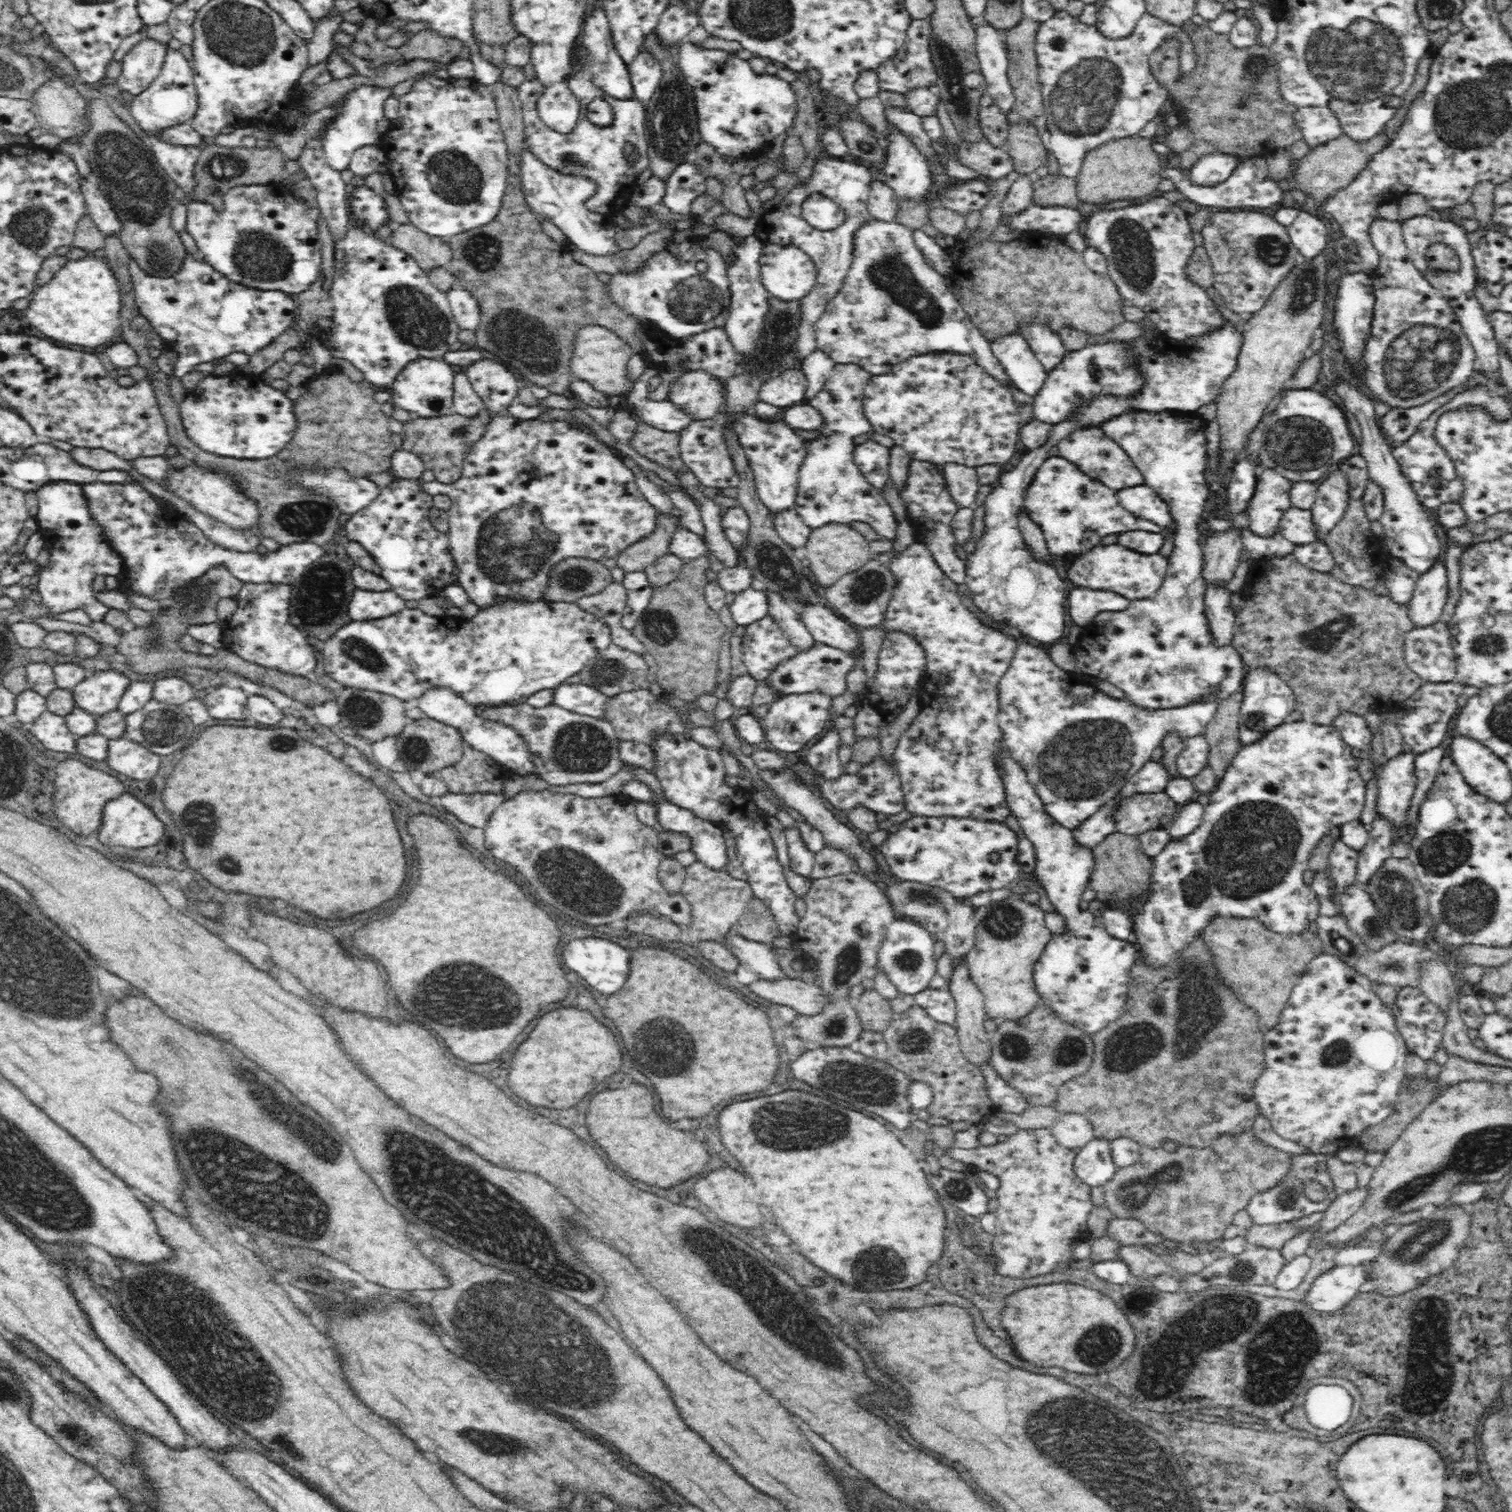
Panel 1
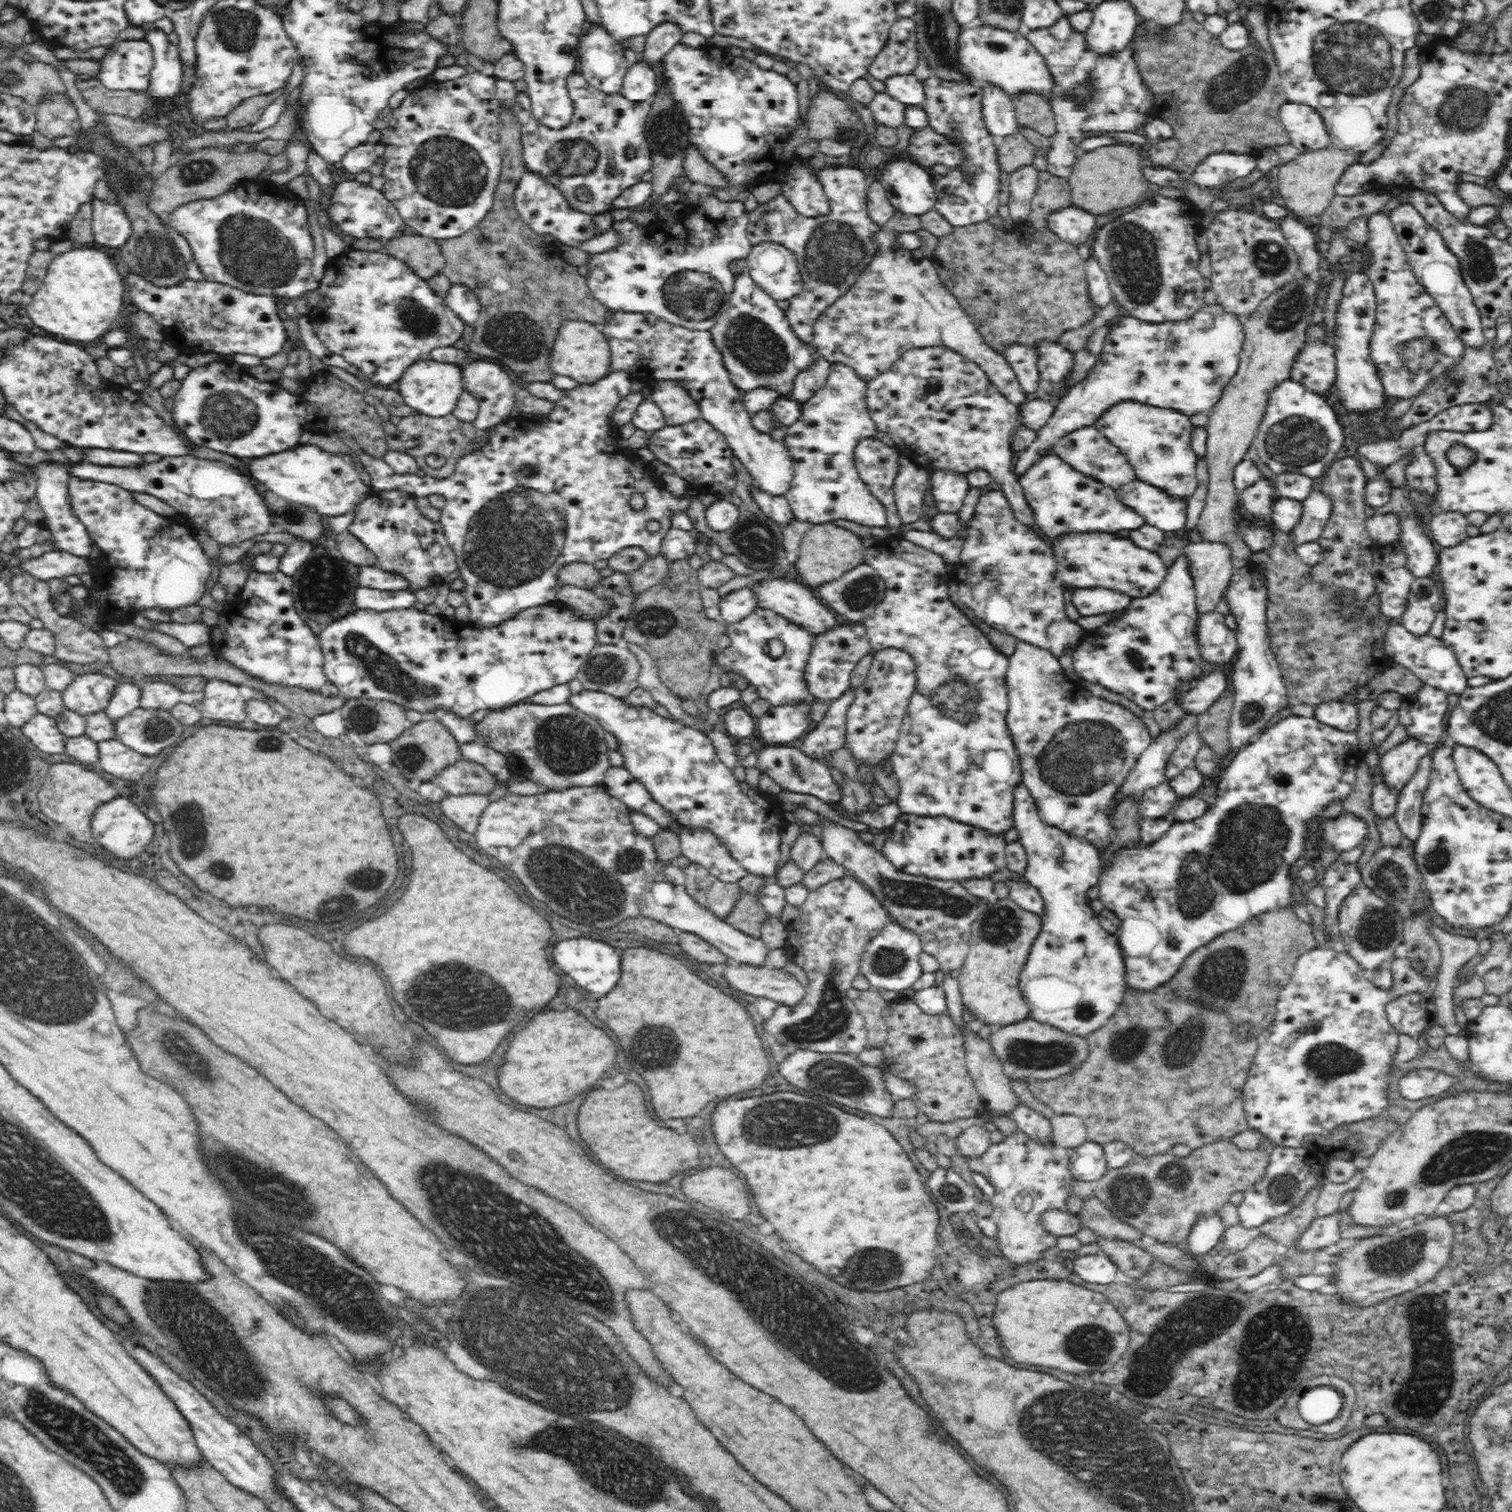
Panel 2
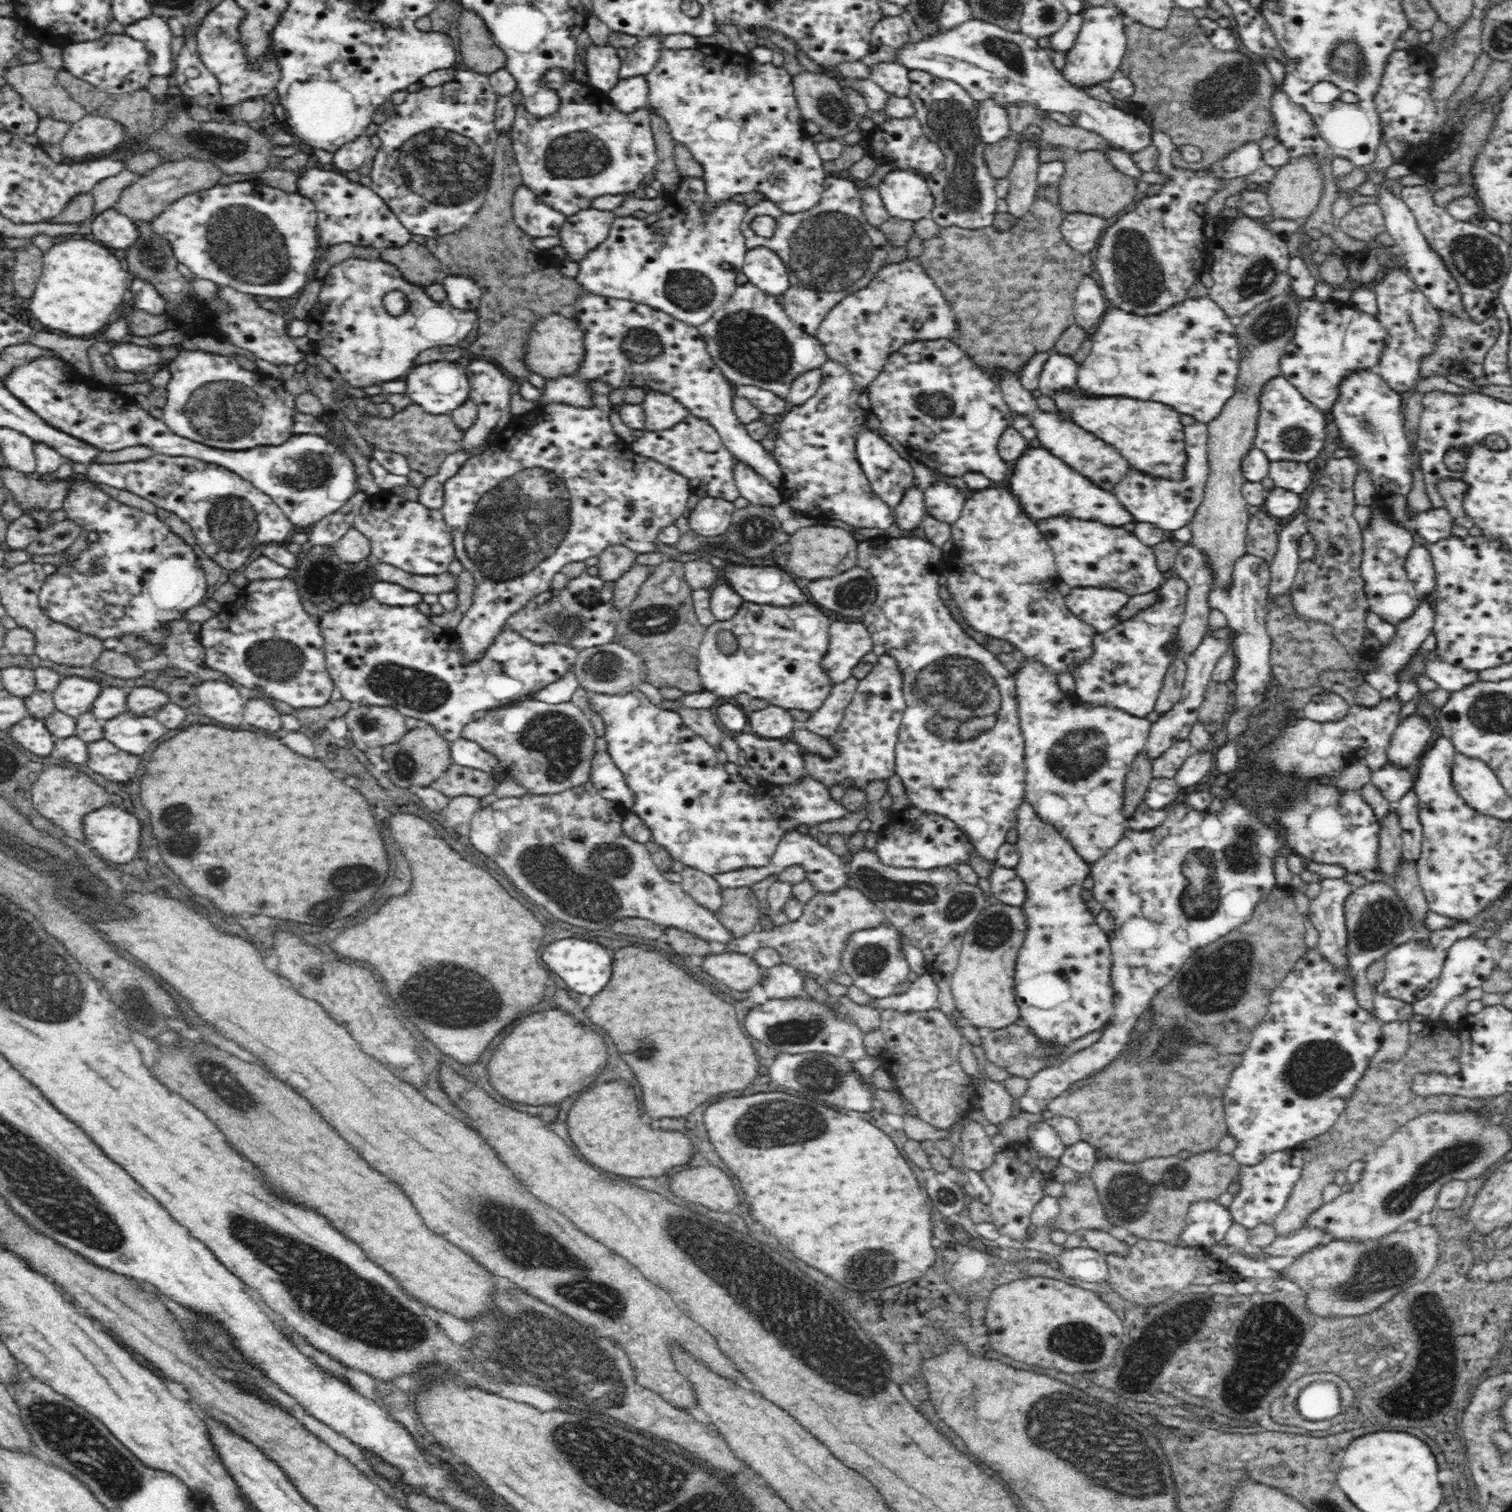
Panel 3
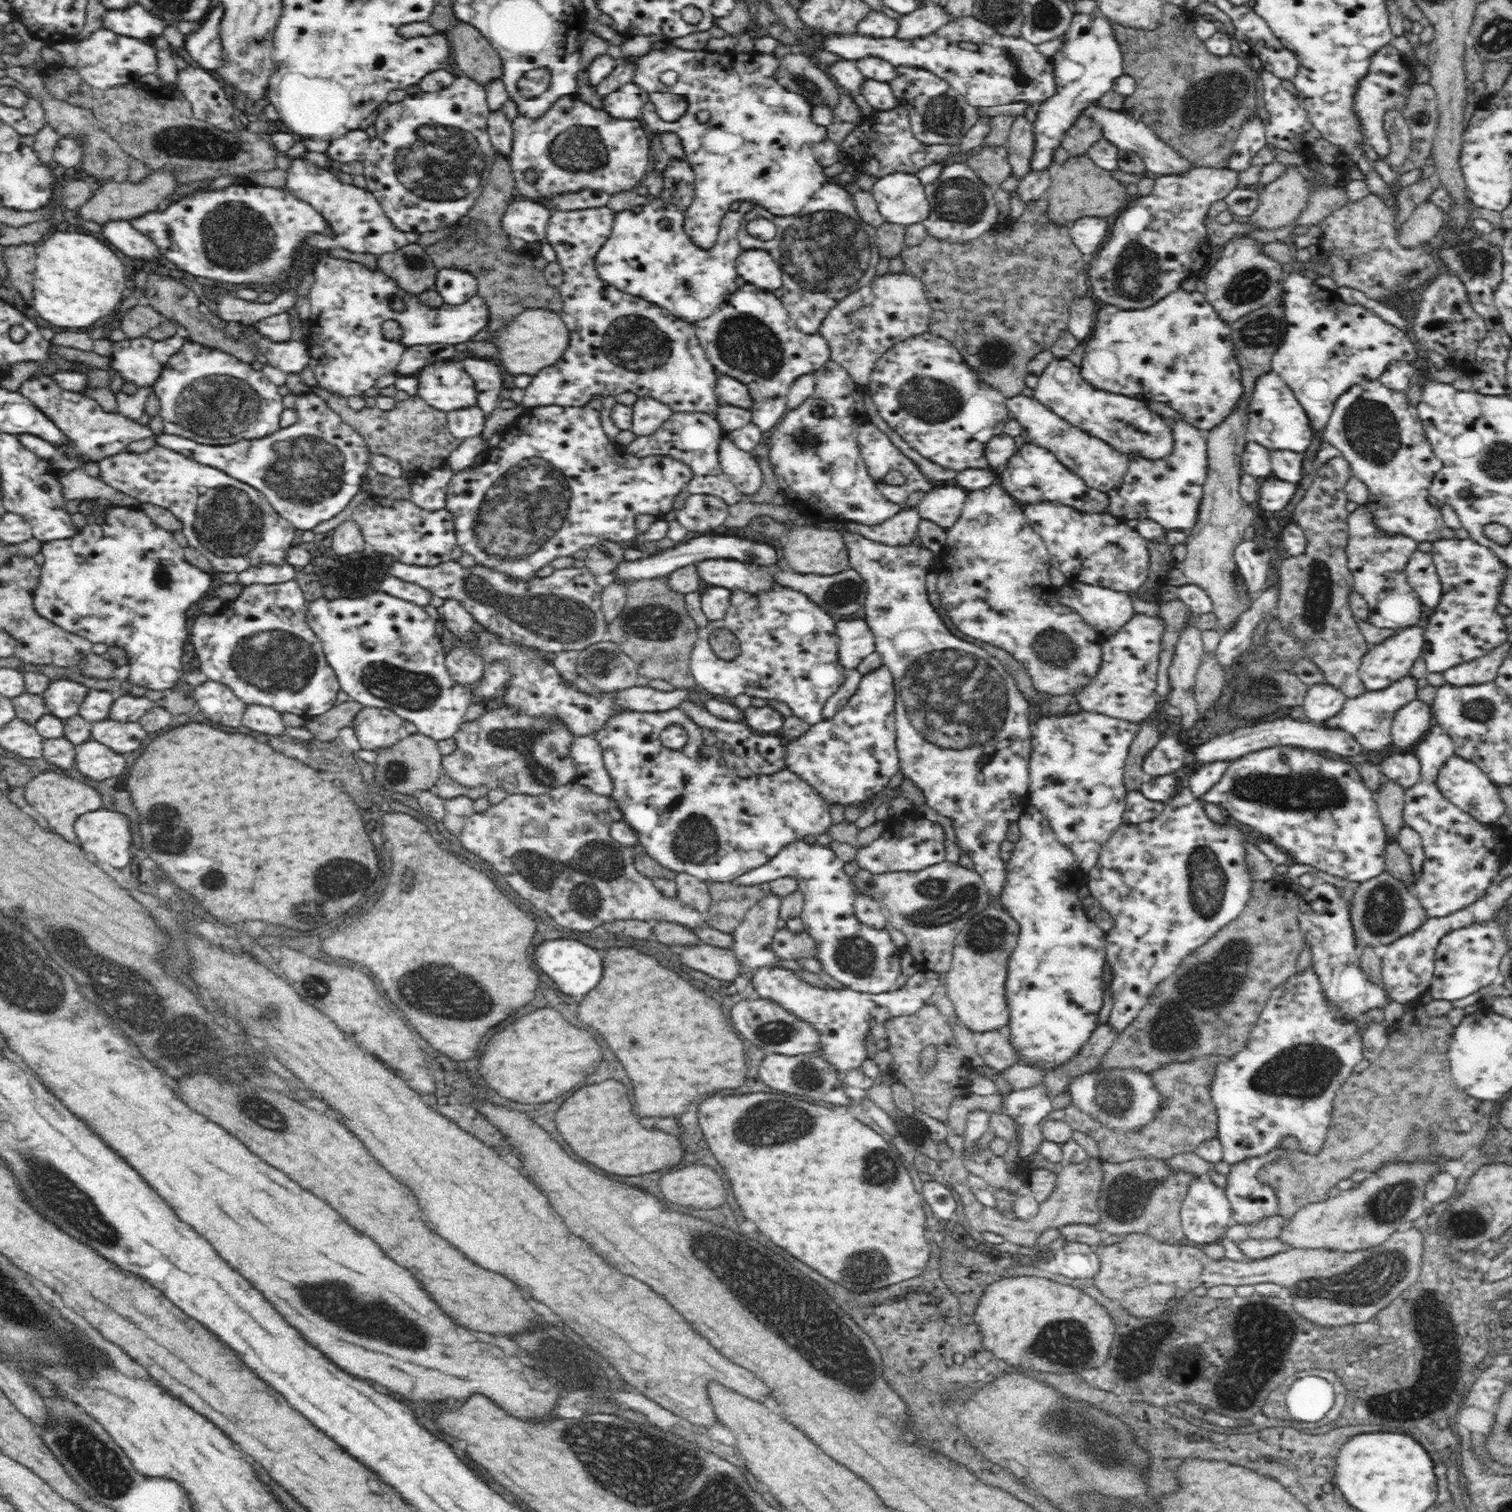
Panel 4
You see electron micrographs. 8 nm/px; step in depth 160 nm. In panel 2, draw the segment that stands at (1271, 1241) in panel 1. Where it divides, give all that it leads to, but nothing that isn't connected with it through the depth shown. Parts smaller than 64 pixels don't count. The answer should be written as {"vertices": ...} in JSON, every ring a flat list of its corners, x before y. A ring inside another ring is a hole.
{"vertices":[[1318,1189,1310,1192,1298,1207,1293,1208,1287,1215,1264,1223,1257,1228,1255,1233,1288,1248,1294,1248,1297,1244,1296,1240,1300,1240,1304,1232,1308,1230,1308,1226,1316,1218,1315,1204,1319,1194]]}

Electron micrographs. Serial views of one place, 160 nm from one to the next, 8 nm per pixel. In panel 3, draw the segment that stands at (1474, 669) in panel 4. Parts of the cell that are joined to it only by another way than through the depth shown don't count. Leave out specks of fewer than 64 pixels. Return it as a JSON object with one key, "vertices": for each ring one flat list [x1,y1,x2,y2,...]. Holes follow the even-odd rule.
{"vertices":[[1428,651,1421,658,1423,674,1432,682,1436,682,1442,690,1458,692,1469,684,1478,681,1477,673,1465,668,1450,664,1446,659,1438,655,1438,651]]}

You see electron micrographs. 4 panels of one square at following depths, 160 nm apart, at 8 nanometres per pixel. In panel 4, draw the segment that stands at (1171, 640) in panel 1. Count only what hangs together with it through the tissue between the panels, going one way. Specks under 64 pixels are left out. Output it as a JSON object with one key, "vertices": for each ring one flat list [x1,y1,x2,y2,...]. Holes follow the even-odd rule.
{"vertices":[[1054,358,1040,375,1036,388,1033,389,1032,396,1046,405,1057,416,1066,420,1069,424,1087,432,1090,436,1107,442,1112,448,1123,452,1131,458,1141,458,1146,460,1165,460,1172,455,1175,448,1173,428,1168,420,1164,419,1159,413,1152,412,1150,404,1132,400,1128,396,1120,393,1104,392,1094,388,1084,382,1079,373,1079,367,1069,362,1067,359],[1135,613,1118,632,1106,638,1101,644,1101,661,1096,674,1074,694,1081,708,1129,721,1151,718,1161,705,1155,692,1164,631,1165,622,1159,615]]}

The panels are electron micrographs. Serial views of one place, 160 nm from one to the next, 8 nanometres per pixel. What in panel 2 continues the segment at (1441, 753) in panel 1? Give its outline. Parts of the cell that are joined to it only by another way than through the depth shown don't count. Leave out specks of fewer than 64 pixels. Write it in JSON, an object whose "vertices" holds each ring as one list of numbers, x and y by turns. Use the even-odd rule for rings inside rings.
{"vertices":[[1432,751,1419,763,1417,772,1408,782,1407,788,1397,797,1396,822,1402,834,1412,839,1418,838,1423,824,1423,798,1430,783,1433,770]]}

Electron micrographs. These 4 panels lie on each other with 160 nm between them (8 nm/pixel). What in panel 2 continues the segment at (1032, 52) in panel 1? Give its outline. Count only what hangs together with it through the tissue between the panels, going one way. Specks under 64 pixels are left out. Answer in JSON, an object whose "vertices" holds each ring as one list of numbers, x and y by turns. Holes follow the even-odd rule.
{"vertices":[[1032,91,1013,94,1015,111,1019,126,1040,132,1042,136,1051,137,1055,132,1055,116,1048,98]]}

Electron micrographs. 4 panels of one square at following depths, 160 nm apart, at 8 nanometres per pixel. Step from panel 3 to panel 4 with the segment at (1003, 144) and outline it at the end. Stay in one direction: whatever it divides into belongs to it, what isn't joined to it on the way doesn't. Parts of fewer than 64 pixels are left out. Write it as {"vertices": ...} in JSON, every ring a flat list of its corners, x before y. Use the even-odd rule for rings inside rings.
{"vertices":[[984,145,966,160,966,164,978,173,986,184,999,186,1010,176,1011,164,1005,145]]}

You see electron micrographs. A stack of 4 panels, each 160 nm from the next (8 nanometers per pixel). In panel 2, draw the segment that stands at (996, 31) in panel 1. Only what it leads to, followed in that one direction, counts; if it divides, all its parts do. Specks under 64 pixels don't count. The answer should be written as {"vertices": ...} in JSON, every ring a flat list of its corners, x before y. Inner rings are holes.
{"vertices":[[985,84,982,91,982,112,988,131,997,139,1018,133,1020,126,1013,96,996,84]]}

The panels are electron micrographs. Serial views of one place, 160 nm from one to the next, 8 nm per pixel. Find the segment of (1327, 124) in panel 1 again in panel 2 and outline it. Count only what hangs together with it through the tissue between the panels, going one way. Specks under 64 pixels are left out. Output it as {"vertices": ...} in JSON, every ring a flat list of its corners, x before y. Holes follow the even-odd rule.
{"vertices":[[1286,102,1280,106,1281,124,1290,134,1291,144,1301,153,1326,148,1330,144,1330,133,1324,117,1306,104]]}

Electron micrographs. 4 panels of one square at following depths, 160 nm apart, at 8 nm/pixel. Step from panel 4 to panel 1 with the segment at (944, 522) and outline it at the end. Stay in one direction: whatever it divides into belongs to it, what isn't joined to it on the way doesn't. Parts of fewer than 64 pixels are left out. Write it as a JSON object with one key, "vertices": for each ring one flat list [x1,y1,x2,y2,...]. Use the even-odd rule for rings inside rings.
{"vertices":[[958,463,943,464,941,467,948,489,956,503,960,508,972,508,981,485,976,467]]}

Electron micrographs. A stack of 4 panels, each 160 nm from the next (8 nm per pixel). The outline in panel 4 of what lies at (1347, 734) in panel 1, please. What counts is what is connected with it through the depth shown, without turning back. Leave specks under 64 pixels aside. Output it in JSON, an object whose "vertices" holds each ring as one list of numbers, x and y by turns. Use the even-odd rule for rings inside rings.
{"vertices":[[1318,683,1309,687,1306,693,1304,704,1300,710,1304,710,1308,716,1308,720,1318,720,1322,722,1336,716,1344,706,1347,696,1334,685]]}

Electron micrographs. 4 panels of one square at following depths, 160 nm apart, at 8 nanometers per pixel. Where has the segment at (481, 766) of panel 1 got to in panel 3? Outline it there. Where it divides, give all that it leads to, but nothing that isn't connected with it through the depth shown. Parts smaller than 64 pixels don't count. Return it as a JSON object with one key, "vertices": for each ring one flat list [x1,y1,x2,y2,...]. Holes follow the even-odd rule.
{"vertices":[[453,763,431,787,450,798,469,795,479,800,495,793,497,783,489,773]]}

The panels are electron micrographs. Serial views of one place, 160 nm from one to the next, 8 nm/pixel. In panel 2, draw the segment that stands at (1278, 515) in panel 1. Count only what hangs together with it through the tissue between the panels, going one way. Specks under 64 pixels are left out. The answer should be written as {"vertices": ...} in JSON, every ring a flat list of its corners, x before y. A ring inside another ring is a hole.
{"vertices":[[1262,477,1254,486,1240,492,1238,502,1246,508,1249,518,1266,527,1272,526,1272,510,1274,510,1276,500,1280,498,1281,496,1276,491,1275,481,1270,482,1268,478]]}

